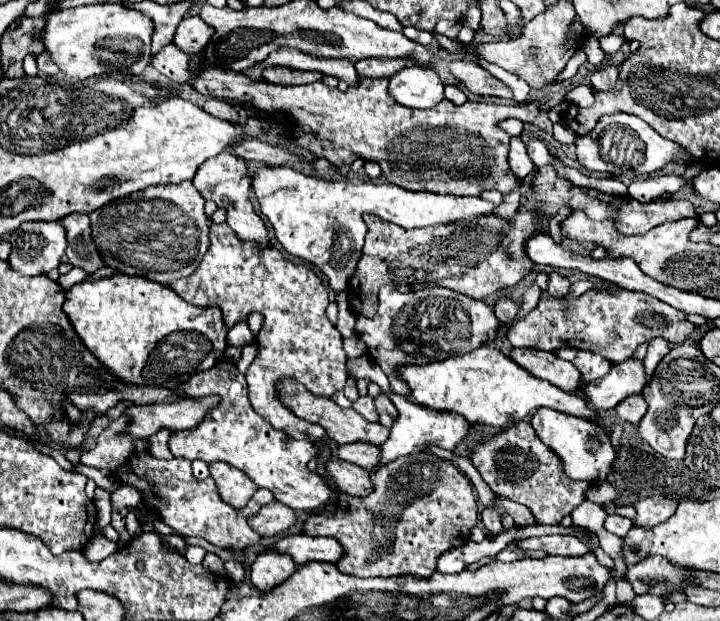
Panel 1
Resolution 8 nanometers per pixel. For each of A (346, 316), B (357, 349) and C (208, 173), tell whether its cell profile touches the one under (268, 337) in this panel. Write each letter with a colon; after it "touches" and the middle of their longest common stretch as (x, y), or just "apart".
A: touches (338, 331)
B: touches (344, 349)
C: touches (244, 239)

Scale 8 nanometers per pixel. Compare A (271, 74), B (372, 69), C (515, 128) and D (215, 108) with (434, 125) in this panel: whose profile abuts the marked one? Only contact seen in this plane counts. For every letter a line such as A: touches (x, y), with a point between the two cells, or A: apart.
A: touches (296, 85)
B: touches (374, 78)
C: touches (504, 119)
D: touches (222, 99)

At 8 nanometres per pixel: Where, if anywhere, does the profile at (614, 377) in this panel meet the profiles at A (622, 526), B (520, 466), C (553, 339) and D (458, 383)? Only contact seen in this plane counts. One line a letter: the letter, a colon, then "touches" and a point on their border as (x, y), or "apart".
A: apart
B: apart
C: touches (621, 361)
D: touches (587, 401)

